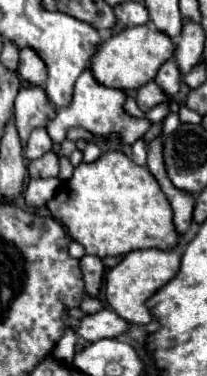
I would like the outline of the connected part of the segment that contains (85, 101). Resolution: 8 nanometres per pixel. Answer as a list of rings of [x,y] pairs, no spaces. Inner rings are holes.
[[[84,71],[74,85],[74,93],[72,93],[72,103],[68,107],[54,107],[56,115],[46,123],[46,131],[52,137],[54,143],[62,143],[64,141],[64,131],[72,129],[72,127],[82,127],[86,131],[92,131],[94,135],[108,135],[108,133],[122,133],[124,143],[134,143],[136,139],[140,139],[148,129],[150,129],[150,121],[146,119],[136,119],[124,113],[124,101],[126,101],[126,93],[124,91],[116,91],[110,87],[104,87],[100,83],[96,83],[96,79],[92,79],[92,71]]]

